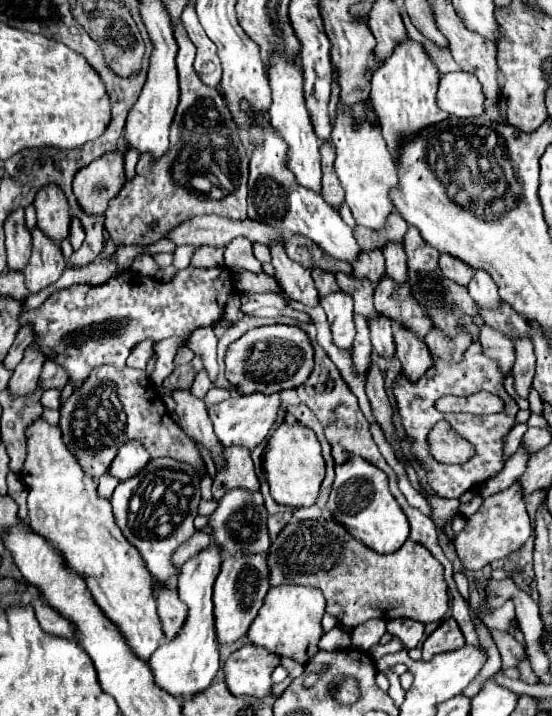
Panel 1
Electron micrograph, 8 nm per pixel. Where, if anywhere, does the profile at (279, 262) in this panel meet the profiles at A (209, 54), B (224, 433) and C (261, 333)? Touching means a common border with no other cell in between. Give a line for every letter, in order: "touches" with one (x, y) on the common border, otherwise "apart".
A: apart
B: apart
C: apart

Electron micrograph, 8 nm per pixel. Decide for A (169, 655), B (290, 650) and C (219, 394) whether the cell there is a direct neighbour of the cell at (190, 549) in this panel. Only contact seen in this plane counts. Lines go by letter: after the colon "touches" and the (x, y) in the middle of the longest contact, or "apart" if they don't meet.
A: touches (195, 555)
B: apart
C: apart

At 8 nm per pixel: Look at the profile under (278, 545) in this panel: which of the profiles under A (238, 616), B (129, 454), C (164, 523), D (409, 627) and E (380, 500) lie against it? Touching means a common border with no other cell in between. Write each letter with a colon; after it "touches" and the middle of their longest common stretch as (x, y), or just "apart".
A: touches (268, 570)
B: apart
C: apart
D: touches (406, 617)
E: touches (364, 543)

